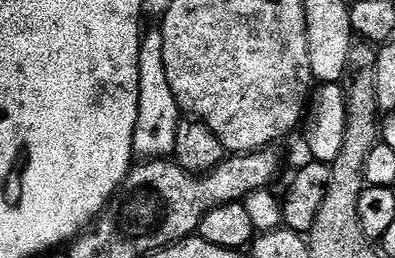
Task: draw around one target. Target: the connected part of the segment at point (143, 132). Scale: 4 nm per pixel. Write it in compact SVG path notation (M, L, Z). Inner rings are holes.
M155 30L142 37L139 45L139 117L133 134L134 155L139 158L167 158L174 153L181 113L165 74L163 33Z

